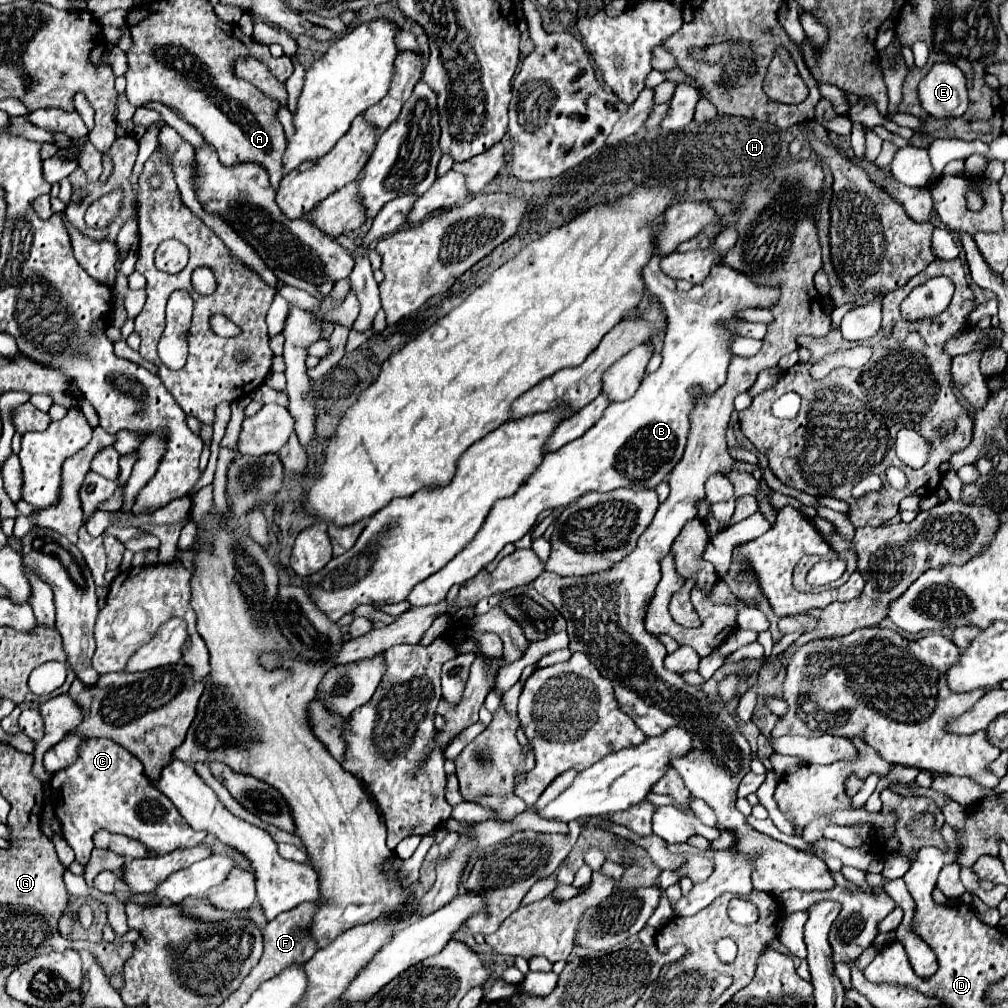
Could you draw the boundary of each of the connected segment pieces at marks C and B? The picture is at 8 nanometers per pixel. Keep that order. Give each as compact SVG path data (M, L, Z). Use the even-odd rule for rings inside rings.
M88 739L80 745L78 759L50 777L54 815L62 825L64 841L74 849L76 861L86 865L94 849L94 833L106 829L148 845L156 855L180 847L200 845L206 833L196 833L176 811L174 803L148 783L142 765L132 753L108 739Z
M656 253L642 269L642 277L648 291L660 299L668 315L660 369L644 377L634 397L608 405L600 421L580 439L564 445L556 453L548 453L514 495L496 501L476 537L444 569L420 581L412 589L408 595L412 605L438 603L446 597L452 585L464 583L478 575L488 563L494 561L506 543L516 543L522 539L544 509L570 505L588 491L612 491L620 487L654 489L660 481L664 481L672 467L680 461L686 447L690 429L688 417L696 403L688 395L688 389L692 385L702 385L704 389L700 397L704 397L714 393L726 381L726 369L732 357L728 343L736 333L720 323L736 317L734 313L742 309L768 309L780 295L780 289L760 287L746 275L722 263L714 265L702 283L694 285L688 293L682 293L670 277L660 273L660 255Z

